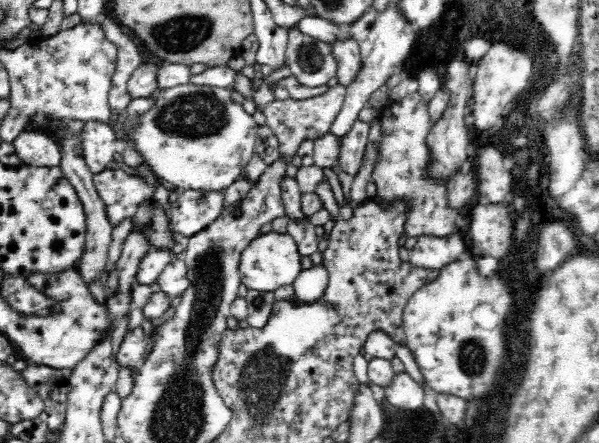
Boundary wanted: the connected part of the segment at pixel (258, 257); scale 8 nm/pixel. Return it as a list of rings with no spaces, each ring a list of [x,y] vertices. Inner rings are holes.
[[[270,231],[257,236],[242,251],[239,262],[241,284],[255,291],[271,292],[280,286],[292,286],[302,272],[302,255],[297,249],[296,241],[288,233]]]

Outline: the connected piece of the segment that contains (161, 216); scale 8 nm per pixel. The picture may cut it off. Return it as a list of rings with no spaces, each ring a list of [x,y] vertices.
[[[154,196],[144,198],[131,219],[130,233],[142,233],[146,237],[148,251],[164,250],[174,258],[172,247],[176,242],[173,226],[168,221],[162,204]]]

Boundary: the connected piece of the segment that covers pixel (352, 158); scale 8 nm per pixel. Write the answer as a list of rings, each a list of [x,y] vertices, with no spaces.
[[[358,119],[352,130],[344,137],[342,150],[340,150],[339,163],[344,174],[354,180],[361,171],[363,159],[369,144],[368,131],[370,123]]]

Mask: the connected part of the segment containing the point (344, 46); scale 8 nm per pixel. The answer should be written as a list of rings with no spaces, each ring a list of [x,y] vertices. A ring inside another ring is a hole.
[[[353,37],[335,39],[329,43],[330,53],[336,61],[337,78],[346,85],[360,66],[359,44]]]

